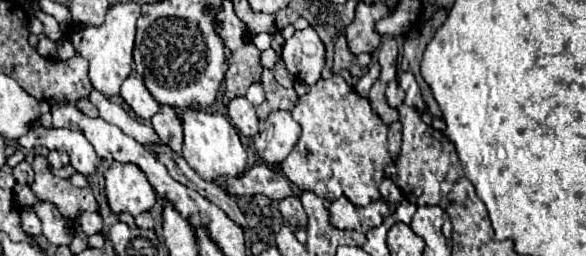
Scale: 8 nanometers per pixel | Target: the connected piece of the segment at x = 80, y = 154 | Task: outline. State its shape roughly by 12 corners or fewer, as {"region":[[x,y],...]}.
{"region":[[34,125],[18,143],[66,151],[84,177],[96,173],[98,155],[80,131]]}

